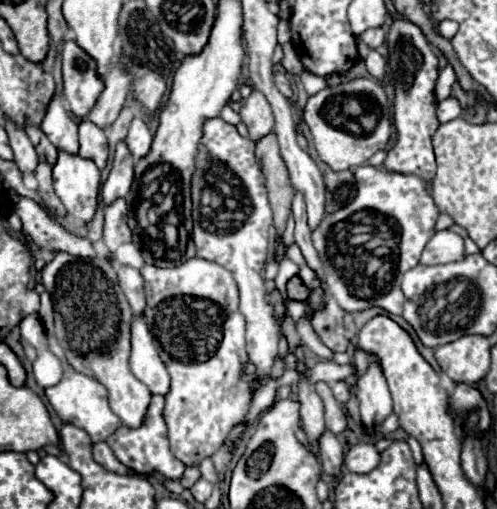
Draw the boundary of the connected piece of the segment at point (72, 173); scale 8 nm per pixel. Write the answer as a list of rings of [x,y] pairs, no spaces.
[[[58,150],[56,164],[52,166],[52,178],[54,178],[54,190],[62,200],[64,208],[68,210],[71,223],[82,226],[88,220],[92,220],[98,206],[98,190],[100,190],[100,170],[94,166],[94,162],[82,158],[80,154]]]

